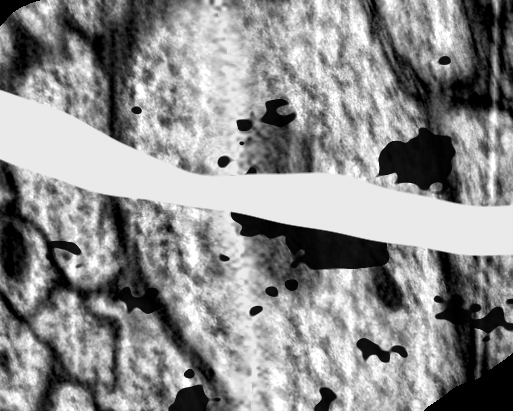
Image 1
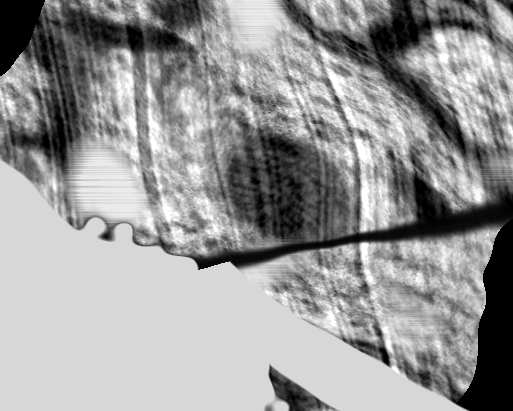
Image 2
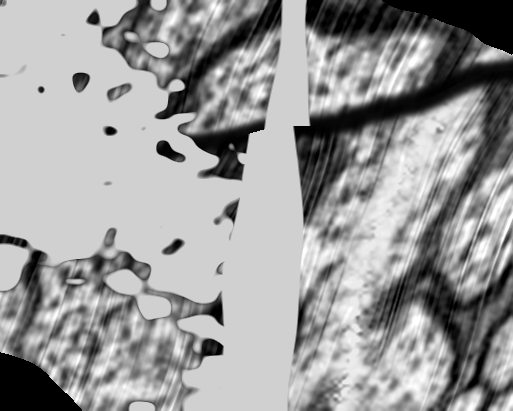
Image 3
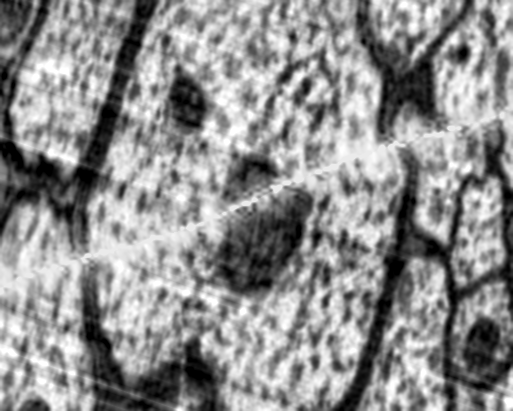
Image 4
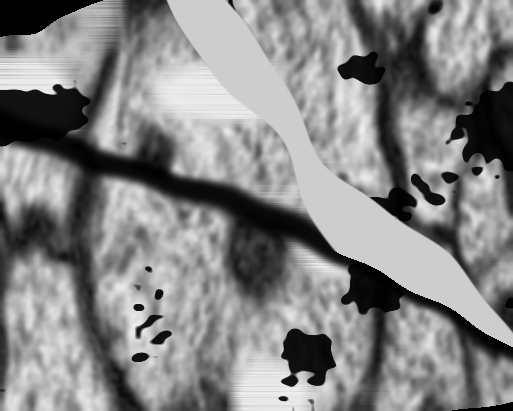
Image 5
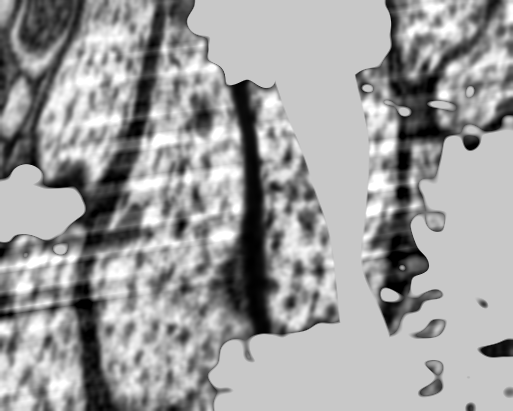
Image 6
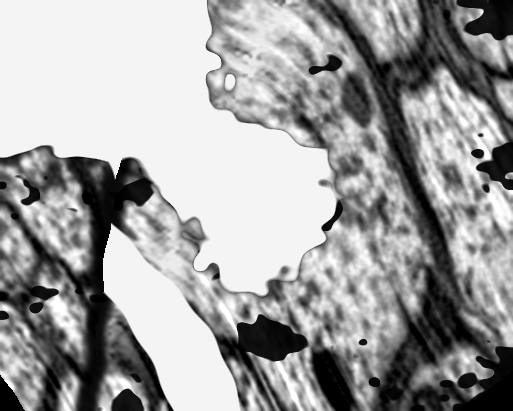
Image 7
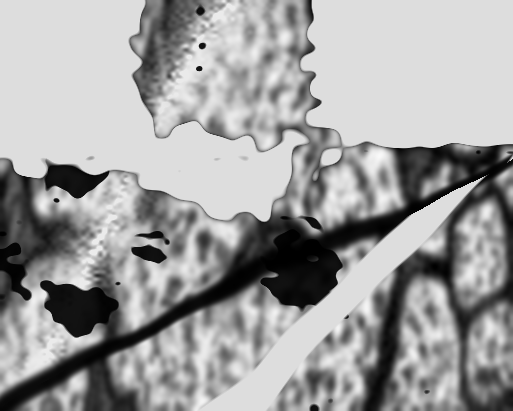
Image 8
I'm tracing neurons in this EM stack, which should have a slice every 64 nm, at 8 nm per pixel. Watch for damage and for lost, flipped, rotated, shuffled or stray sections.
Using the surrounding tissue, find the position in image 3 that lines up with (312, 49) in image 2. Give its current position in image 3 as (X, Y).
(422, 219)

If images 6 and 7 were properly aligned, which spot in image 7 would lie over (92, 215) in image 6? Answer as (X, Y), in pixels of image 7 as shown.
(390, 76)

